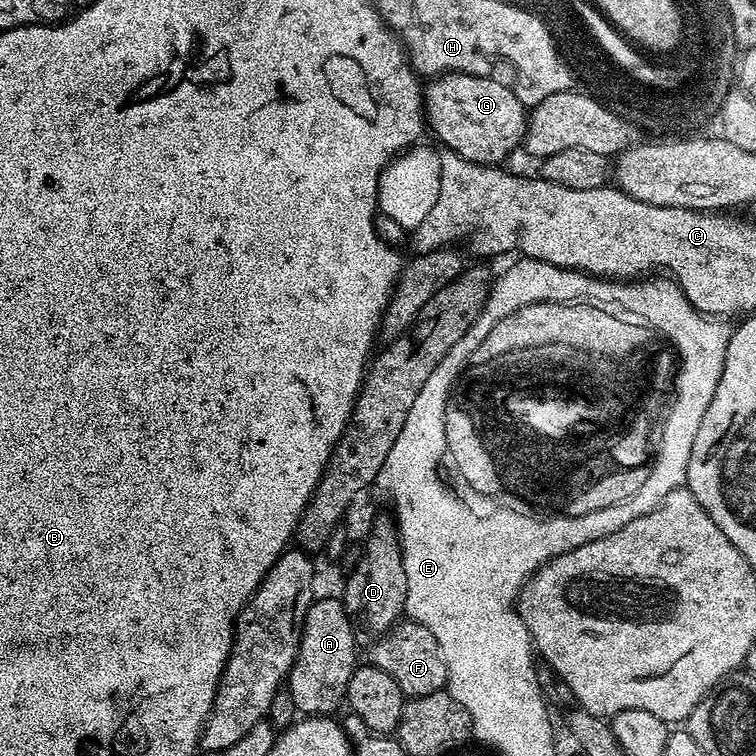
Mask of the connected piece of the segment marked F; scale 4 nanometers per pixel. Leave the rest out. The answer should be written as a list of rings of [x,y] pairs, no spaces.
[[[401,619],[383,638],[371,645],[371,663],[377,668],[386,670],[394,682],[404,691],[405,697],[425,696],[445,691],[448,687],[448,671],[442,658],[442,650],[438,646],[438,638],[426,630],[426,626],[415,620]]]

